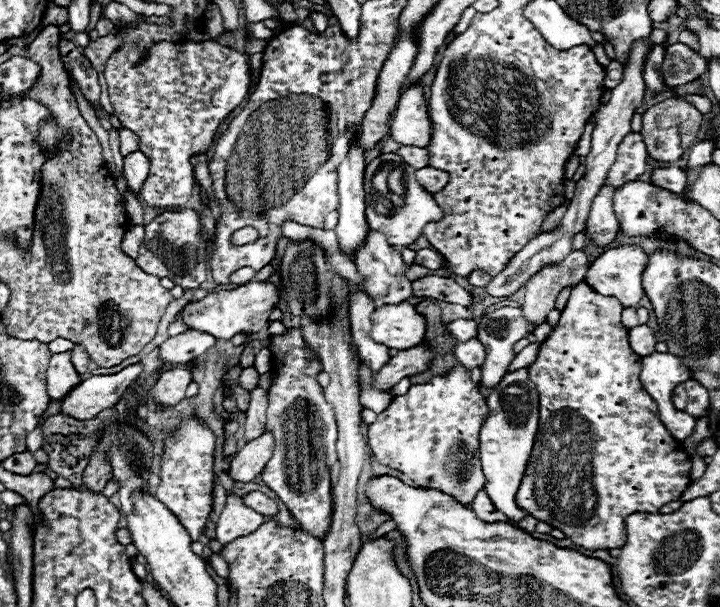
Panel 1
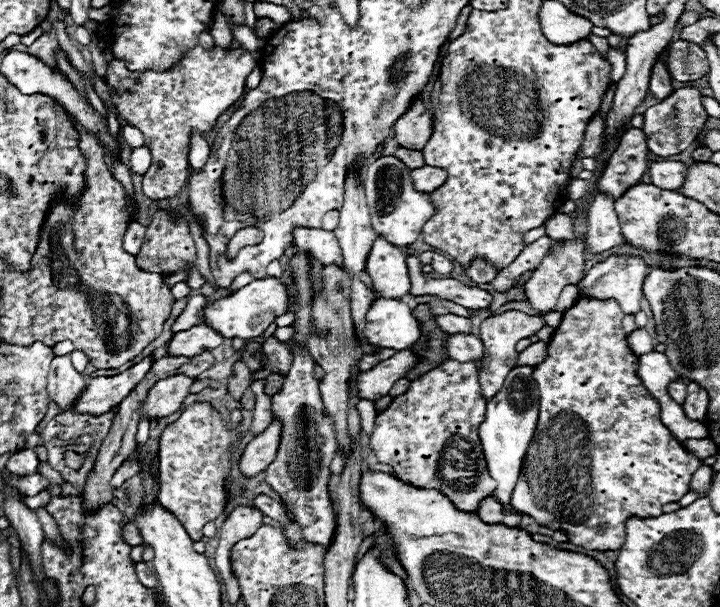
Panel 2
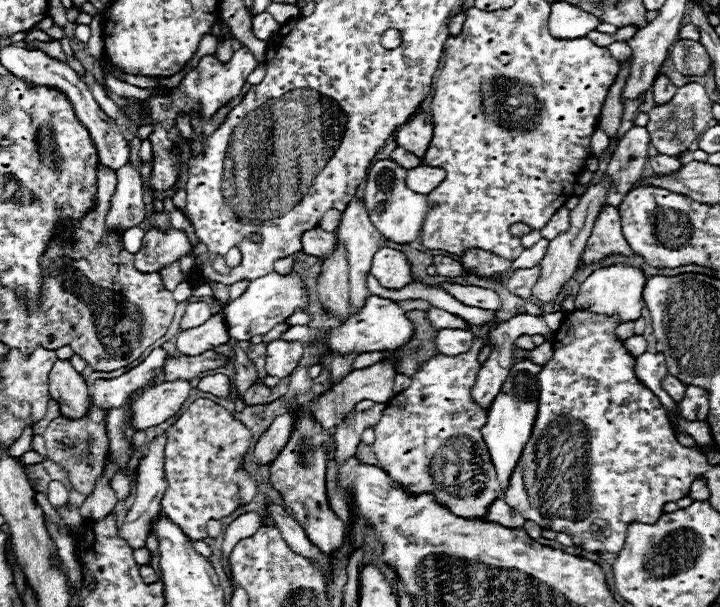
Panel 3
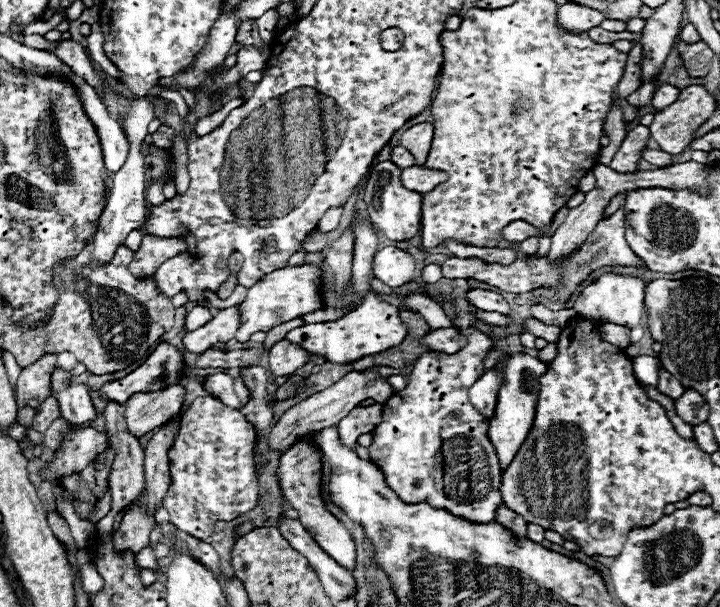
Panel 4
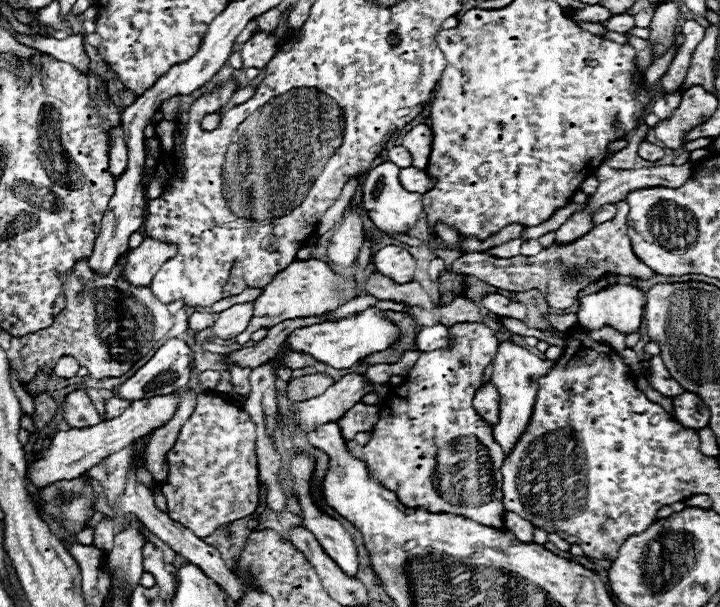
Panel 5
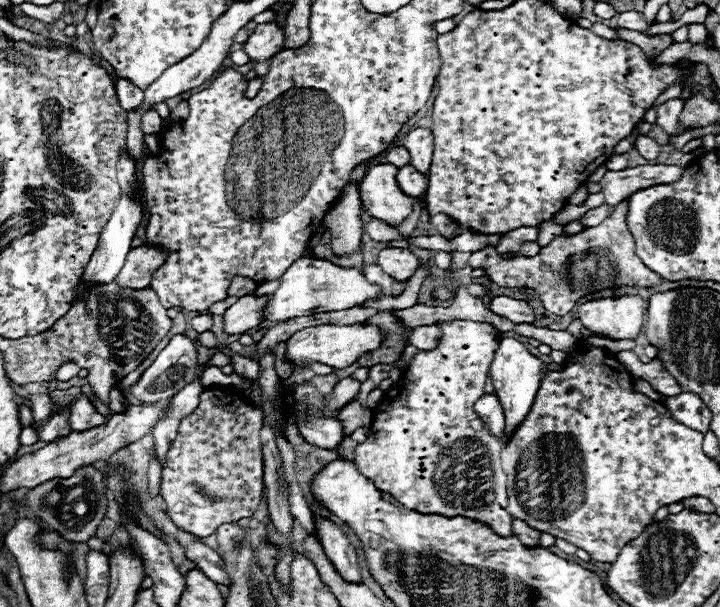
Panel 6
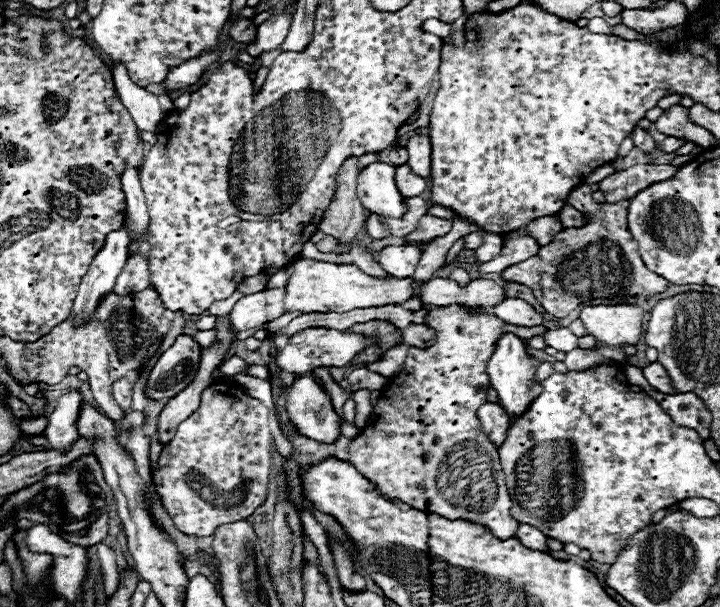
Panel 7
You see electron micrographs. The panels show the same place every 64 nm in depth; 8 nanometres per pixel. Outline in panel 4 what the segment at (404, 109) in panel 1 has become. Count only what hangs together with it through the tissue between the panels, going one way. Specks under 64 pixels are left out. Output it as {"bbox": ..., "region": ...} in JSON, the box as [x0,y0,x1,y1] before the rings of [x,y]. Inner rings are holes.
{"bbox":[400,122,434,166],"region":[[[420,122],[420,124],[414,124],[408,130],[404,130],[400,136],[400,146],[408,148],[408,152],[412,152],[412,156],[416,156],[418,166],[422,166],[426,162],[426,156],[430,152],[432,130],[434,128],[430,122]]]}

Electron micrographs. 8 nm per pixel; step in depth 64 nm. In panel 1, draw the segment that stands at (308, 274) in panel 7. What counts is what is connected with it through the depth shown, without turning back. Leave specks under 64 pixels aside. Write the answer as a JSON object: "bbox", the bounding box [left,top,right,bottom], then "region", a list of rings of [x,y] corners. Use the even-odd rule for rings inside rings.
{"bbox":[178,282,280,340],"region":[[[248,282],[244,286],[238,286],[234,290],[220,290],[204,296],[198,302],[190,302],[184,306],[184,310],[178,314],[178,318],[184,320],[186,330],[198,330],[206,332],[210,336],[216,336],[218,340],[230,340],[238,332],[258,332],[268,324],[270,310],[280,300],[280,294],[274,284],[268,282]]]}

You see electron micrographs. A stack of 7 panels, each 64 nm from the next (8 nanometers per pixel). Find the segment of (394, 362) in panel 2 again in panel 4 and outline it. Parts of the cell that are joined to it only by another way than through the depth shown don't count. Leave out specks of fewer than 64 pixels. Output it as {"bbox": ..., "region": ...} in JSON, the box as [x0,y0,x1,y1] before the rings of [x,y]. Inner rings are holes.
{"bbox":[266,368,394,452],"region":[[[368,368],[364,372],[350,372],[346,374],[342,380],[338,380],[336,384],[328,386],[326,390],[306,398],[304,402],[292,406],[288,412],[284,412],[278,422],[274,424],[274,428],[268,432],[266,436],[266,452],[284,452],[286,448],[292,446],[292,442],[296,442],[300,436],[308,434],[308,432],[316,432],[328,426],[336,426],[344,416],[348,416],[348,412],[352,408],[356,408],[360,402],[372,398],[378,404],[384,404],[390,396],[394,394],[394,388],[390,386],[388,378],[382,378],[374,368]]]}

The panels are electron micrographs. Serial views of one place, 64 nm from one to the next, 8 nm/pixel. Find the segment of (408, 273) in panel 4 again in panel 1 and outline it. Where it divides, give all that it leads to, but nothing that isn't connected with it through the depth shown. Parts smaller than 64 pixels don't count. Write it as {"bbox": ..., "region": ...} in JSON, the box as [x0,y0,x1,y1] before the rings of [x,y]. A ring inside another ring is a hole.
{"bbox":[346,230,412,308],"region":[[[368,230],[368,236],[366,236],[366,242],[362,246],[356,248],[356,252],[352,256],[348,256],[354,266],[356,266],[356,272],[364,278],[364,282],[360,284],[352,284],[350,280],[346,280],[346,288],[348,288],[348,308],[352,304],[352,292],[354,290],[362,290],[366,292],[372,300],[374,300],[374,306],[376,308],[382,308],[386,304],[402,304],[406,302],[410,296],[412,296],[412,286],[410,286],[410,280],[404,276],[404,270],[406,270],[406,264],[400,256],[400,250],[396,246],[390,246],[384,238],[382,232],[378,230]]]}

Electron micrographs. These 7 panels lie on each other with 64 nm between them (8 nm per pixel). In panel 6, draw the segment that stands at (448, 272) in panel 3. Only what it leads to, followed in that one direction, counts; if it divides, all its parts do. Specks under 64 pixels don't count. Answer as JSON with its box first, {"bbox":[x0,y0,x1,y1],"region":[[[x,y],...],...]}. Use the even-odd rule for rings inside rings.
{"bbox":[466,200,662,316],"region":[[[624,200],[616,204],[614,212],[602,224],[586,228],[576,236],[558,236],[536,256],[516,256],[504,260],[500,254],[496,254],[496,247],[488,246],[472,252],[466,266],[484,268],[490,282],[498,284],[500,288],[534,288],[548,312],[564,316],[582,296],[606,286],[654,286],[662,280],[636,256],[634,238],[626,226],[626,216],[628,202]]]}

